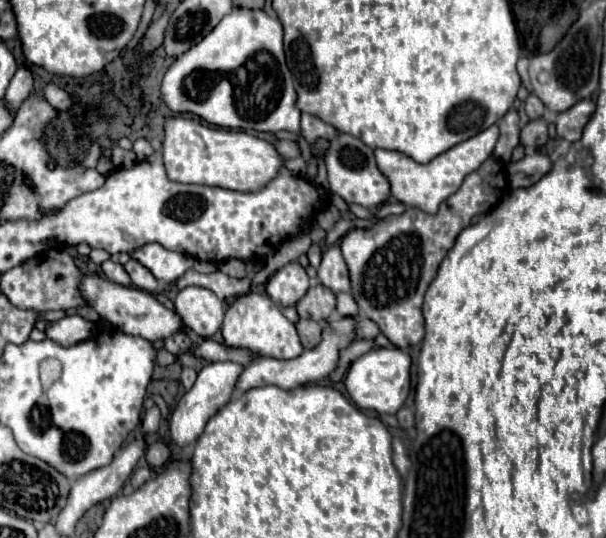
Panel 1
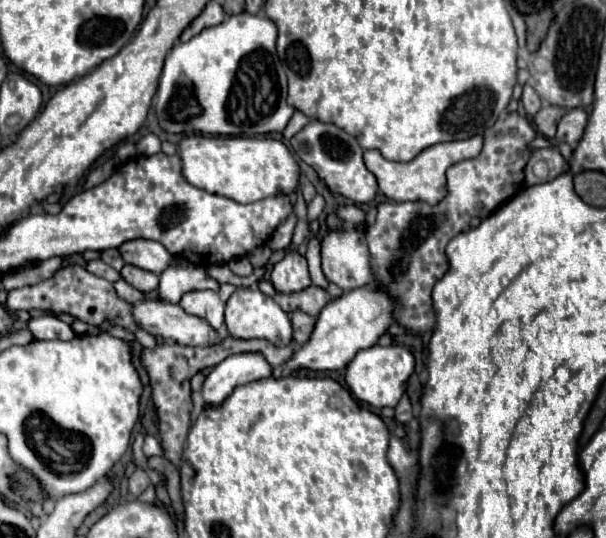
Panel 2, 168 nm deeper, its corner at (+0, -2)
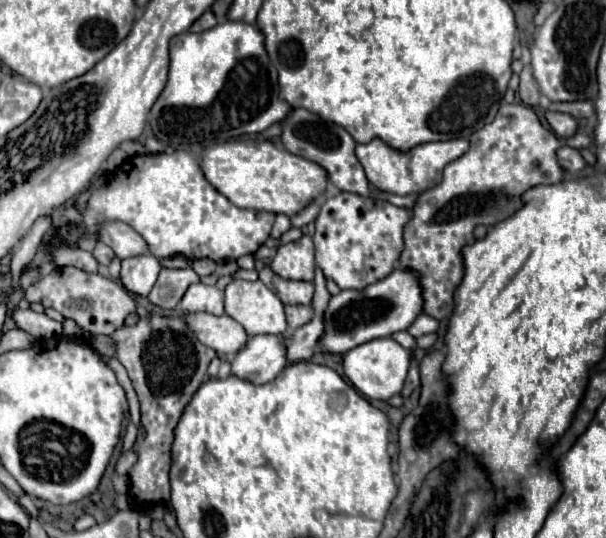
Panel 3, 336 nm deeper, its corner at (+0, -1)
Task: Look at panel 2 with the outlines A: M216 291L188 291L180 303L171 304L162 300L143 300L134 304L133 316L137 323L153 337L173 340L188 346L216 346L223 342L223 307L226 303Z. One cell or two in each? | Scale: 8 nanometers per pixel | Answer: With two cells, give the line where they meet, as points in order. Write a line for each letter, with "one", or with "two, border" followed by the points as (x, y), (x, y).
A: two, border (177, 304), (186, 312), (201, 316), (212, 326), (220, 330)

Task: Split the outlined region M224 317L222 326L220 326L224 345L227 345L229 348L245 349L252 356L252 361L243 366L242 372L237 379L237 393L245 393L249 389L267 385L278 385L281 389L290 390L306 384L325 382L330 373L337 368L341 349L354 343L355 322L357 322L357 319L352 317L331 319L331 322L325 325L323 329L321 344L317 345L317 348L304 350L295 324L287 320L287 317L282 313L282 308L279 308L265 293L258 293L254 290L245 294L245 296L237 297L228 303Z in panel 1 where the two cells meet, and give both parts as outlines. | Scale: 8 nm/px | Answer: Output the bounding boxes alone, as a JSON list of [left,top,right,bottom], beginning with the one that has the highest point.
[[220,290,304,360],[237,317,355,393]]

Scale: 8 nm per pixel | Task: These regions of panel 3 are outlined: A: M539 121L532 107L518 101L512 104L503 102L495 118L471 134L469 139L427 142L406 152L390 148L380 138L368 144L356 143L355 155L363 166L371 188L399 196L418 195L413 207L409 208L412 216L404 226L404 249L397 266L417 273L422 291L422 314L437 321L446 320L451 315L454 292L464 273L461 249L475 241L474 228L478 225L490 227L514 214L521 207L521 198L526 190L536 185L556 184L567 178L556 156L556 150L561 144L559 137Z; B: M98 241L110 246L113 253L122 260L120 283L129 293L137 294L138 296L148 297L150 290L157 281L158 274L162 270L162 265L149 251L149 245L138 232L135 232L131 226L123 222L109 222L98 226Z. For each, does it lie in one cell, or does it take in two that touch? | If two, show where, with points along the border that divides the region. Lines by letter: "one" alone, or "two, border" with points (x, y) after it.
A: two, border (468, 139), (469, 146), (466, 152), (453, 159), (443, 169), (438, 183), (418, 195)
B: two, border (149, 253), (126, 257), (122, 261)

